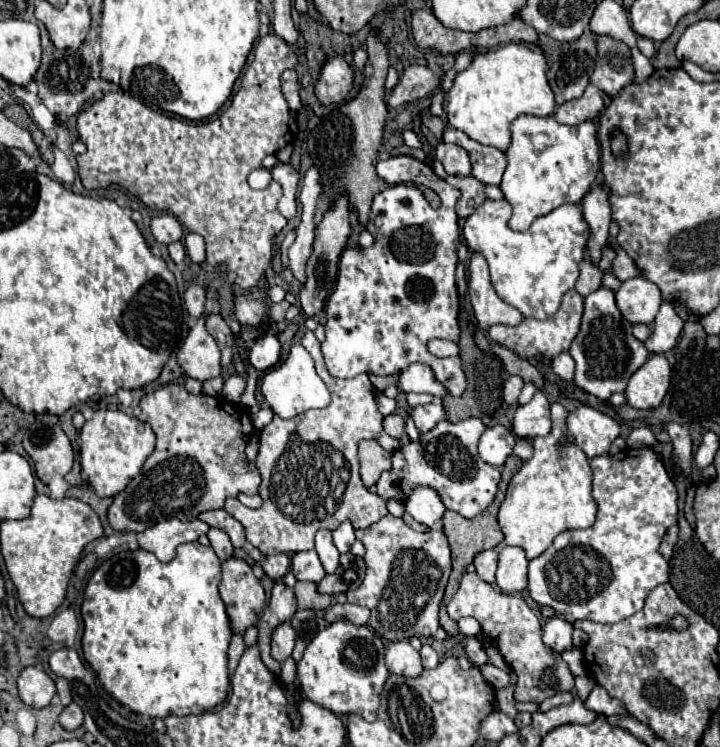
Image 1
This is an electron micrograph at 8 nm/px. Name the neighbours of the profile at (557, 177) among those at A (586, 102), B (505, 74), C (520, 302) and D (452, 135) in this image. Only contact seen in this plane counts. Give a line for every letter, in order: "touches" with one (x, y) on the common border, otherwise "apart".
A: touches (571, 125)
B: touches (518, 116)
C: touches (535, 219)
D: touches (505, 168)

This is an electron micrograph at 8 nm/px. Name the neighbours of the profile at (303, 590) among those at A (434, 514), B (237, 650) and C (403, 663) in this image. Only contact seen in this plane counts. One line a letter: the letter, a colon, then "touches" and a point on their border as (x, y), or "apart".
A: apart
B: apart
C: apart

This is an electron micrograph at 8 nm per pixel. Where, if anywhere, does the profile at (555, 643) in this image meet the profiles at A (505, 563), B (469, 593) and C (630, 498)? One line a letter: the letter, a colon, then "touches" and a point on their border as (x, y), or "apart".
A: apart
B: touches (546, 644)
C: touches (563, 618)

